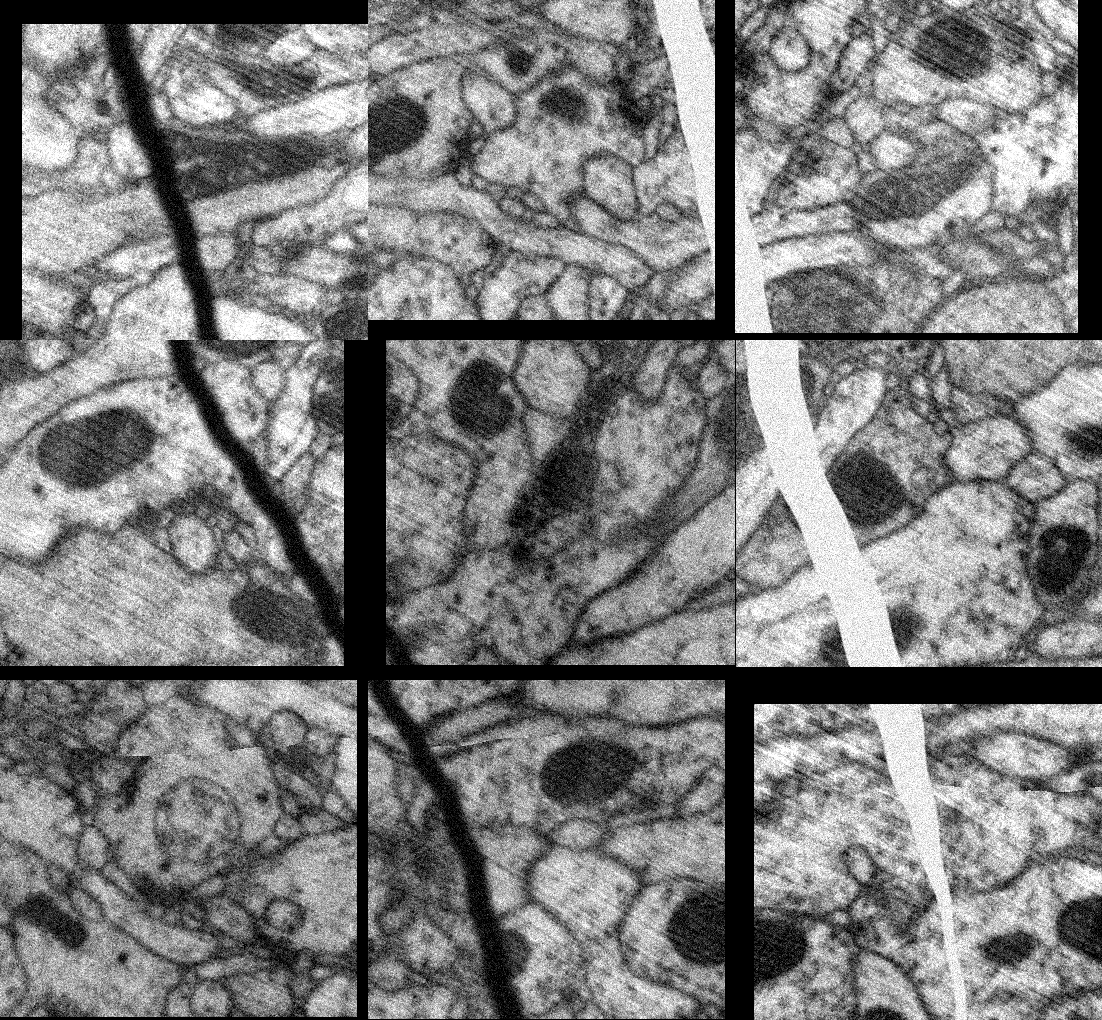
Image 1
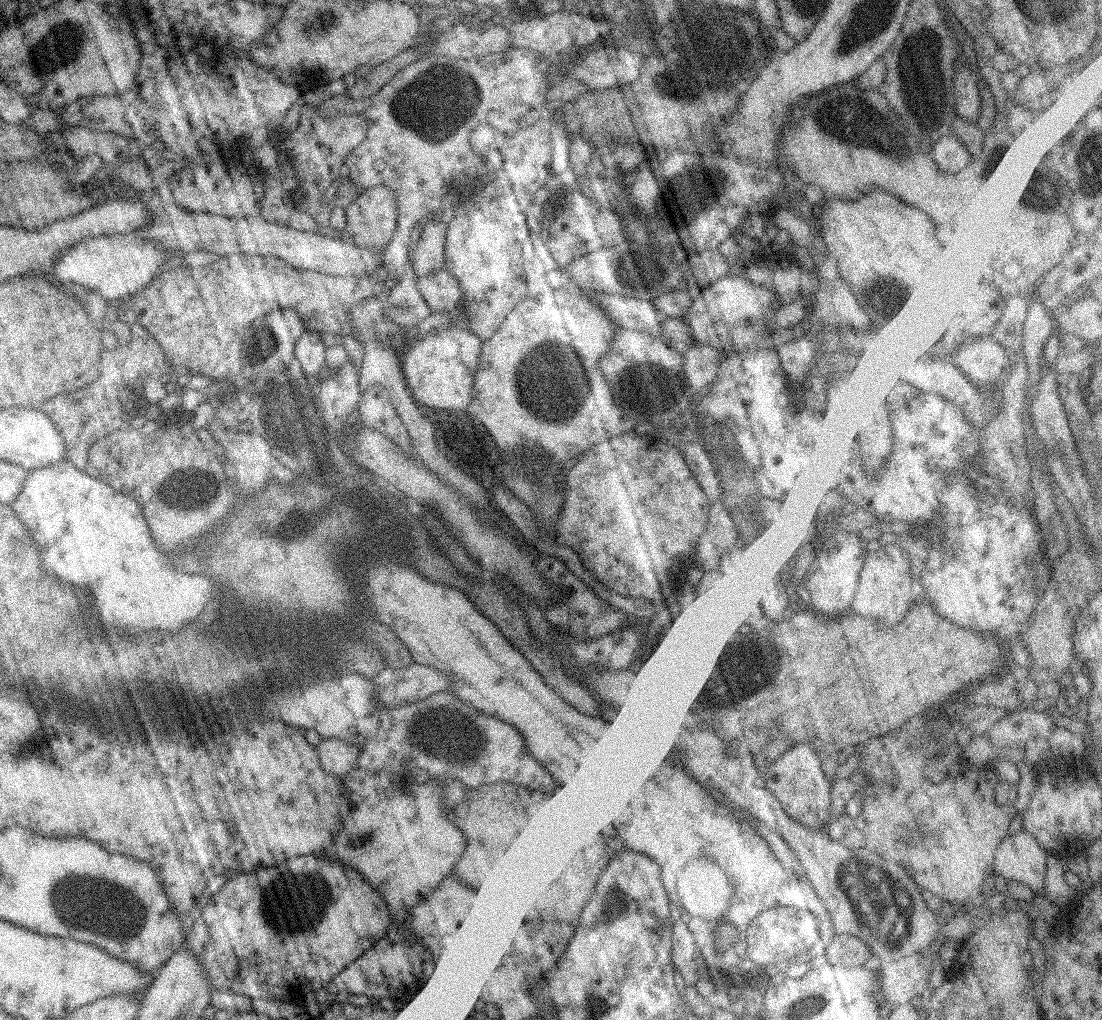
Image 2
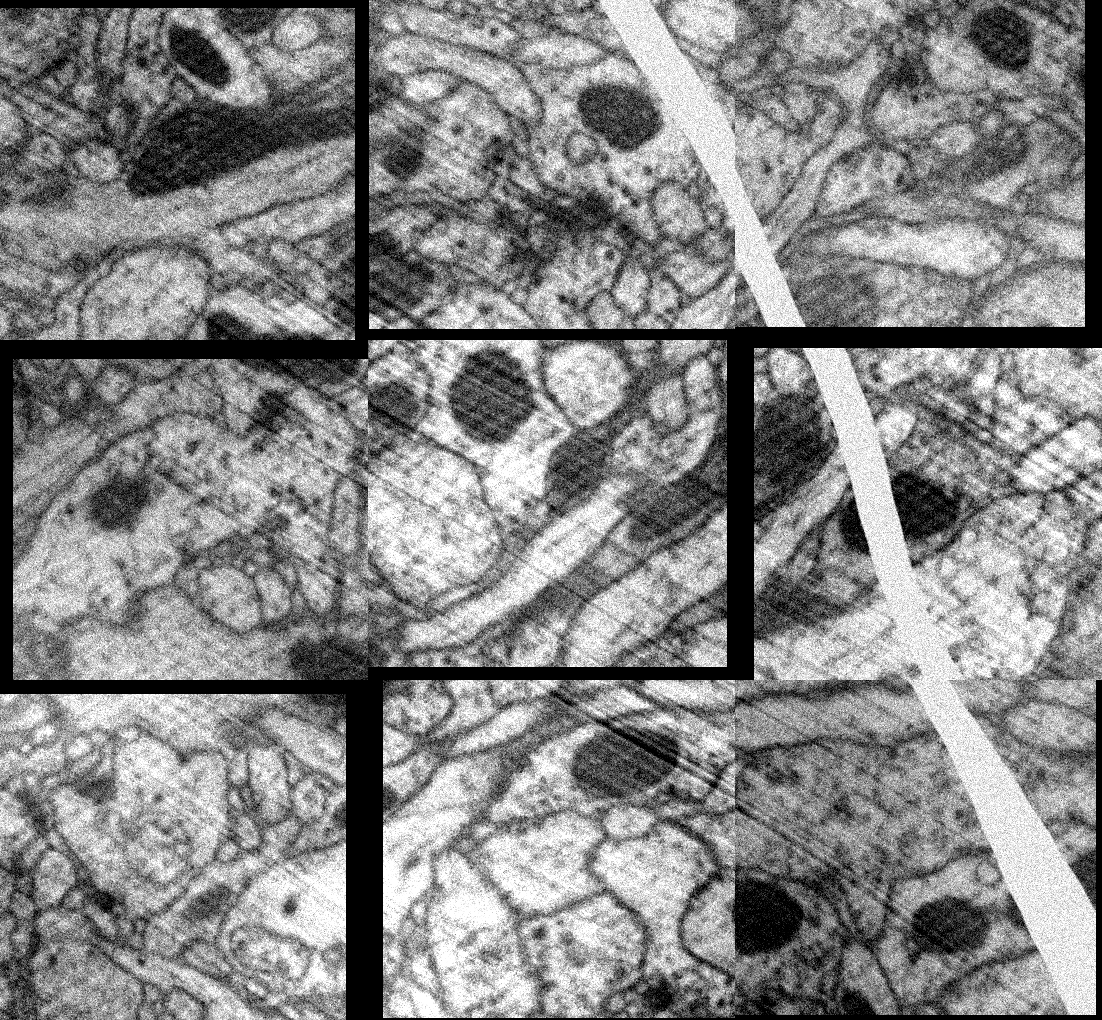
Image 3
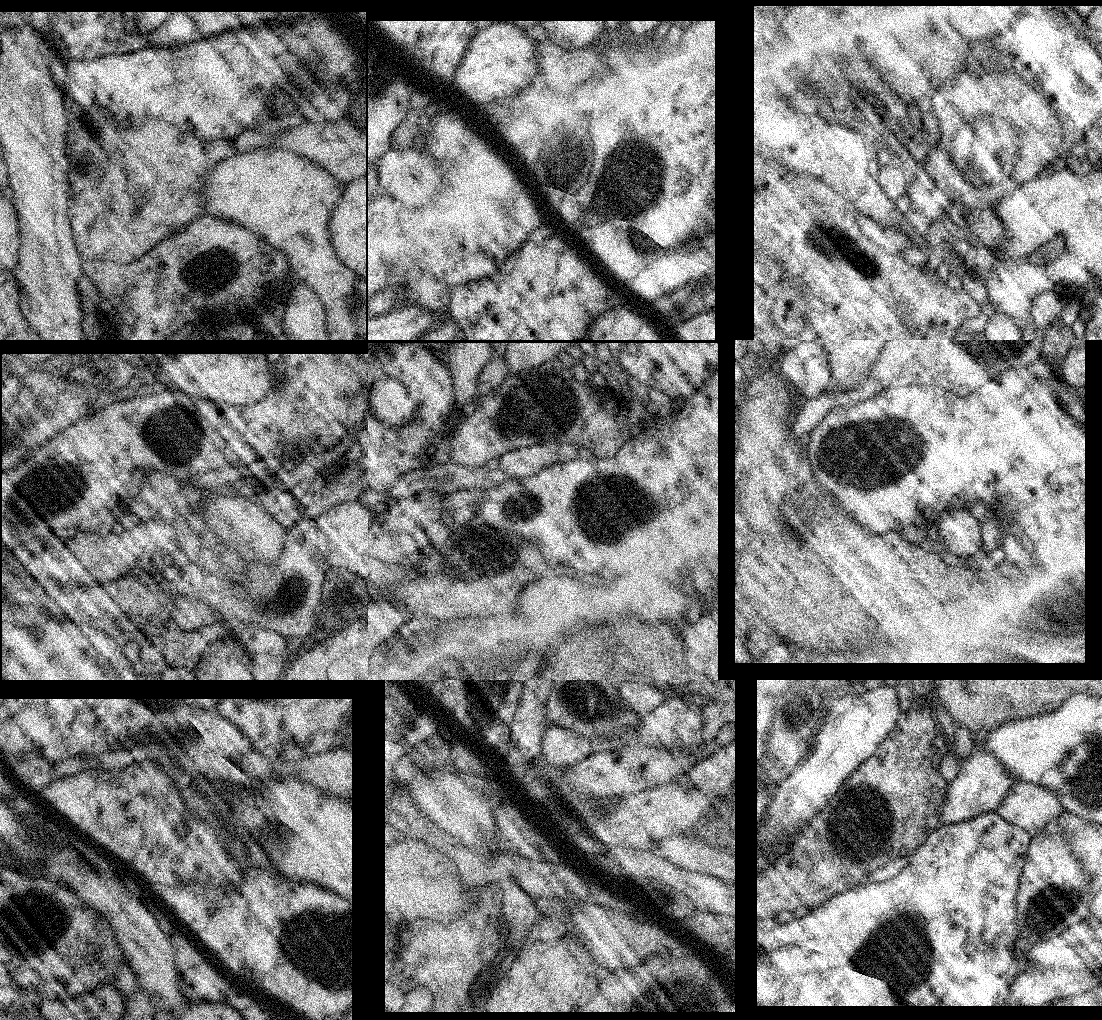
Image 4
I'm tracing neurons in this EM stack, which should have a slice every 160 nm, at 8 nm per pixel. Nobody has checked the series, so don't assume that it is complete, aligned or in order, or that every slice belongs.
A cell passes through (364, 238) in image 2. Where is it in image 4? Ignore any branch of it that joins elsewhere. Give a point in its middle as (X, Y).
(255, 535)

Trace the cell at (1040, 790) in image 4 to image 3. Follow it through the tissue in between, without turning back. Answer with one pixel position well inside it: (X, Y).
(1093, 496)

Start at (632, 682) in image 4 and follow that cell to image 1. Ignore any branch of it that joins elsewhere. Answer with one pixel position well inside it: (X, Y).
(291, 49)

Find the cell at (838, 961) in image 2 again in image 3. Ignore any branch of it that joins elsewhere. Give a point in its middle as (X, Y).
(210, 958)

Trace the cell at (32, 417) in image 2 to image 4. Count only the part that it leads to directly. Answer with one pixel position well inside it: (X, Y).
(981, 783)

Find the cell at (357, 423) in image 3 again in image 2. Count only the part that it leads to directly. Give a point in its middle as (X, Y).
(699, 363)

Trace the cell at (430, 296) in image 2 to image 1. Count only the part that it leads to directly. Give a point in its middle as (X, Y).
(536, 313)

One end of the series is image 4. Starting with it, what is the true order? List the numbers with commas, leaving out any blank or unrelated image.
4, 1, 3, 2

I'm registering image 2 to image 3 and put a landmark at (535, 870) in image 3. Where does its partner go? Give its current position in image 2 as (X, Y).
(579, 876)

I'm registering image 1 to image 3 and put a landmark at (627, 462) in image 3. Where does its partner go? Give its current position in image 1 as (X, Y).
(615, 464)

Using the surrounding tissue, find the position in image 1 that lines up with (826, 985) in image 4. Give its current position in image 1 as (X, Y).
(743, 633)

